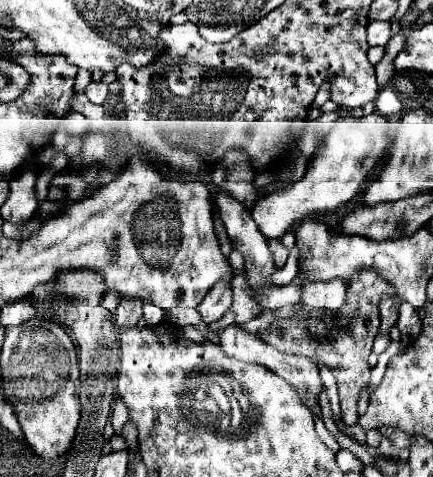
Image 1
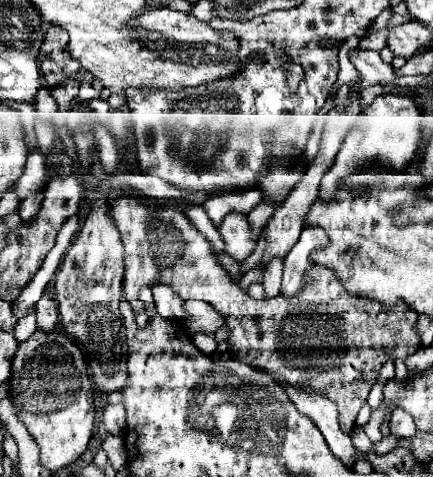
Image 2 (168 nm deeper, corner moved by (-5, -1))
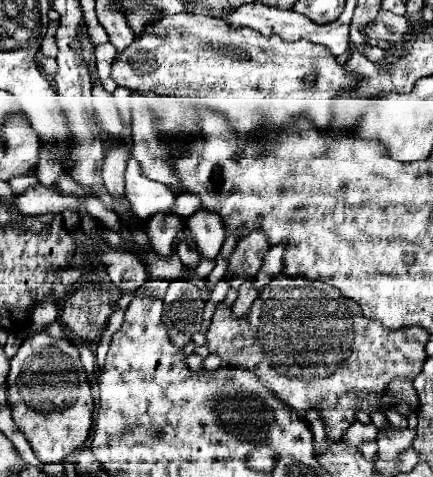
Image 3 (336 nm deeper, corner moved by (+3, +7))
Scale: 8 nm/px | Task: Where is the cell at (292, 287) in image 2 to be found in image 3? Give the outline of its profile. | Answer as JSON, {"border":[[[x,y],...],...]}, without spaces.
{"border":[[[284,244],[272,246],[272,248],[266,252],[264,264],[262,264],[260,272],[256,272],[256,276],[254,276],[254,286],[256,286],[256,290],[260,290],[262,286],[266,286],[274,276],[280,274],[282,254],[284,254]]]}

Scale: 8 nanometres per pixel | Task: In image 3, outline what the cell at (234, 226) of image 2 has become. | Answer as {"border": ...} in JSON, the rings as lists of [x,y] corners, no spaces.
{"border":[[[198,210],[184,220],[184,226],[192,232],[196,250],[214,260],[224,244],[224,224],[220,224],[220,216],[212,216],[212,212]]]}

